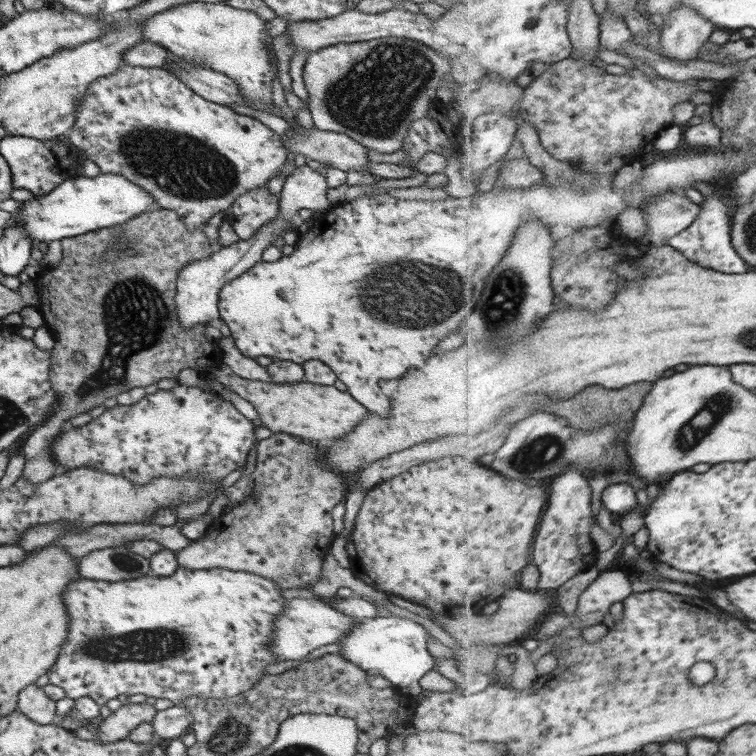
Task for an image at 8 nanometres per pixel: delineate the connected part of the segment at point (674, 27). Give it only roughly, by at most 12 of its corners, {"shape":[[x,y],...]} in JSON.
{"shape":[[690,5],[665,17],[662,56],[694,60],[717,31]]}

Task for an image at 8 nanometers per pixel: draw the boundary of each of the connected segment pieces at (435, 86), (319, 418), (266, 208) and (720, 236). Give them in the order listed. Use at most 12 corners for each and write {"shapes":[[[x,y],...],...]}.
{"shapes":[[[406,37],[303,66],[317,130],[403,148],[445,104],[451,58]],[[220,382],[265,431],[325,446],[370,412],[334,385]],[[266,184],[232,203],[242,241],[278,220],[279,197]],[[729,189],[707,195],[688,230],[669,239],[688,259],[750,272],[733,243]]]}

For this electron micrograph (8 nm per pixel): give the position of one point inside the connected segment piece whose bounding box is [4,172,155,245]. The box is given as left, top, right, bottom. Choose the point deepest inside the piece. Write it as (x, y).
(81, 204)

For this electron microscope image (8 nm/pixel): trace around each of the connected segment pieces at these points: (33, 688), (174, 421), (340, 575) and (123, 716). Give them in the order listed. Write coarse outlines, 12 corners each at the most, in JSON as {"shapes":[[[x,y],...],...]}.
{"shapes":[[[37,683],[19,692],[17,711],[41,725],[55,722],[55,702]],[[179,384],[62,429],[52,456],[132,484],[251,468],[261,430]],[[333,554],[322,563],[318,581],[308,589],[317,598],[336,598],[341,587],[373,604],[379,617],[392,613],[388,595],[341,568]],[[122,706],[100,719],[95,740],[126,739],[139,724],[151,723],[156,706]]]}

